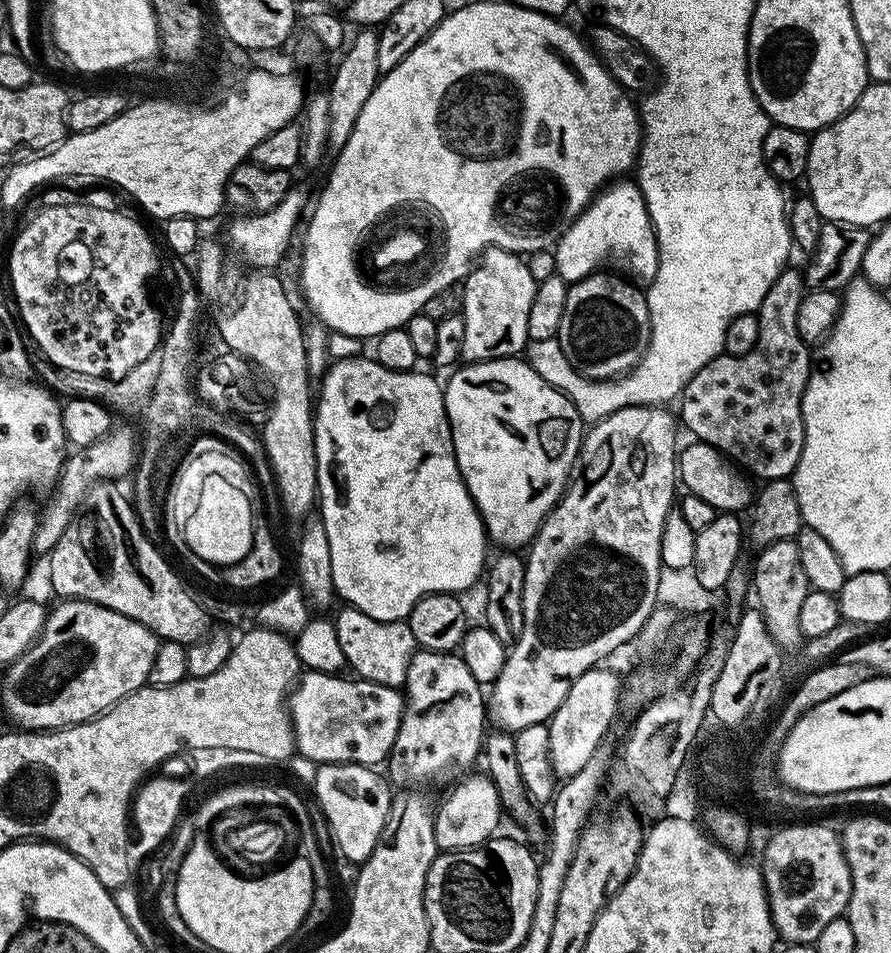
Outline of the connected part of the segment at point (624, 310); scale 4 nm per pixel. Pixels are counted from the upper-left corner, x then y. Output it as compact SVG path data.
M608 270L591 272L577 284L569 284L566 307L562 309L562 326L558 326L555 339L562 346L562 354L570 366L574 366L580 375L589 376L592 380L614 380L625 372L631 372L632 367L644 357L648 345L652 343L652 323L647 295L635 287L639 288L623 275Z

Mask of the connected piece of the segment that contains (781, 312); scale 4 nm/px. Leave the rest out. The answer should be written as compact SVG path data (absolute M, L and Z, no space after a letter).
M785 266L774 278L774 286L766 290L766 298L762 298L755 314L758 318L758 342L748 354L715 356L694 378L678 397L680 412L678 420L693 432L695 439L708 443L723 456L727 456L741 469L749 468L761 481L783 480L791 477L798 466L798 458L804 445L804 411L800 405L804 399L804 391L808 379L812 376L814 356L810 353L810 345L802 342L802 334L798 334L798 306L806 291L804 273L798 267Z

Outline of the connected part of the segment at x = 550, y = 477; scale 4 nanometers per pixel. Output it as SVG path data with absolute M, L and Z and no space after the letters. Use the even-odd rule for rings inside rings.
M527 359L487 360L460 367L455 369L457 372L449 378L448 384L446 380L443 385L456 465L480 512L487 539L501 544L499 547L504 550L523 549L531 545L542 522L568 487L568 478L576 467L576 455L580 453L580 415L557 388L550 386L528 365Z

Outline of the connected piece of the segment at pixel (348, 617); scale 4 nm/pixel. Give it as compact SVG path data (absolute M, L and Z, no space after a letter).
M345 605L341 609L334 616L334 626L349 669L352 668L359 679L368 679L391 688L401 687L409 660L418 646L407 621L378 622L357 608Z

